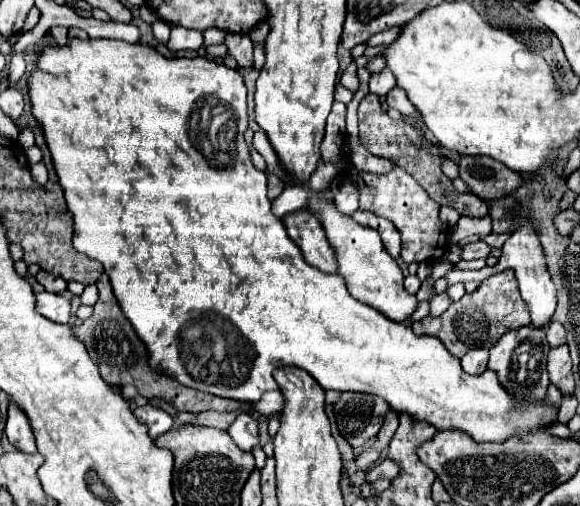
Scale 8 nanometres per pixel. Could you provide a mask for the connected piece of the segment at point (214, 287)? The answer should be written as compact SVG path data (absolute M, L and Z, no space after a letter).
M72 38L64 48L42 46L38 70L30 76L28 82L28 94L32 102L32 114L42 122L54 168L64 188L68 210L74 214L74 248L102 262L124 316L134 326L138 338L142 338L150 354L150 366L154 366L154 370L160 374L166 374L178 380L182 386L190 386L206 394L232 398L238 402L258 402L264 392L278 390L278 384L272 378L272 370L276 366L296 366L310 372L310 376L314 376L324 390L364 392L380 396L398 412L408 412L416 420L430 422L436 430L464 430L476 442L504 442L514 432L530 432L544 428L556 420L556 408L550 408L546 402L518 404L514 396L504 392L492 370L486 370L480 376L466 374L460 366L460 360L454 358L442 346L442 342L438 342L438 338L416 336L410 330L410 324L392 322L378 310L354 300L346 290L346 282L340 274L324 274L306 264L298 246L290 242L282 220L274 218L270 212L270 202L266 198L266 174L252 164L250 150L244 140L244 132L248 128L246 86L238 70L226 68L224 64L216 64L214 60L202 56L168 60L156 48L150 48L146 44Z

